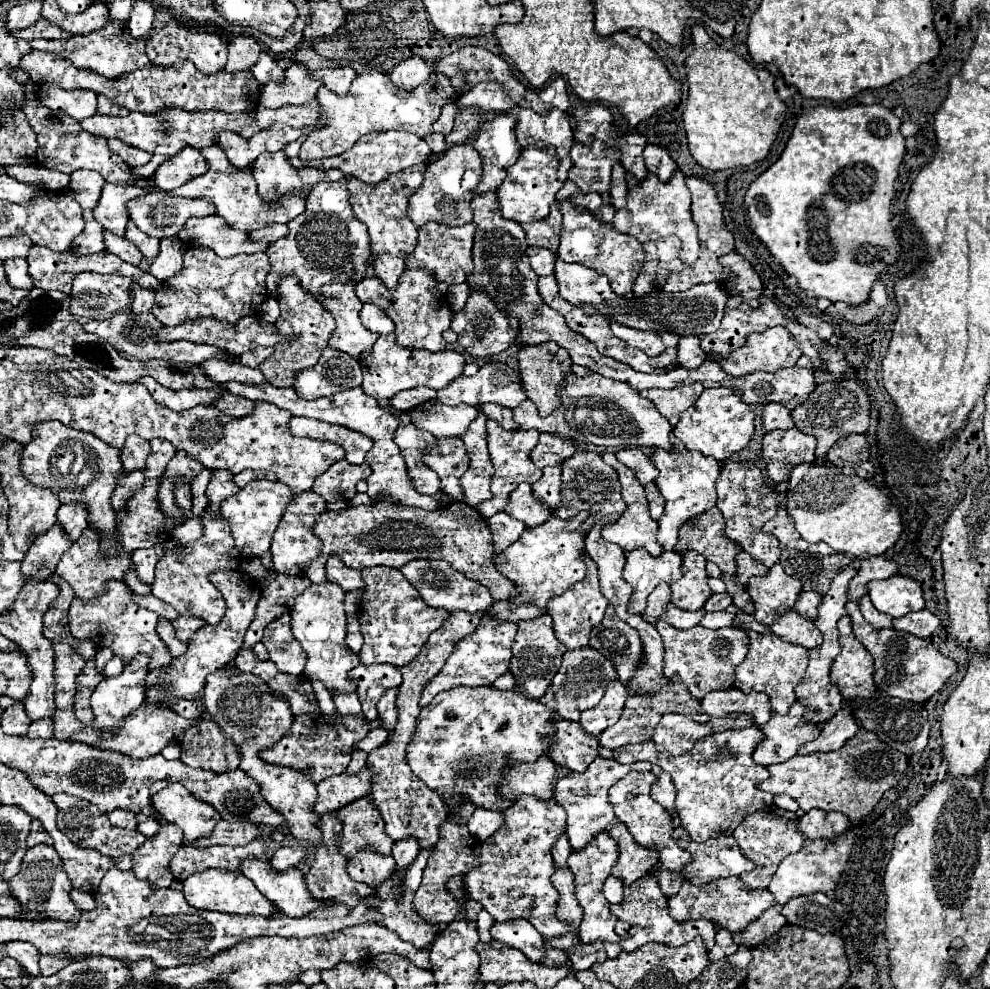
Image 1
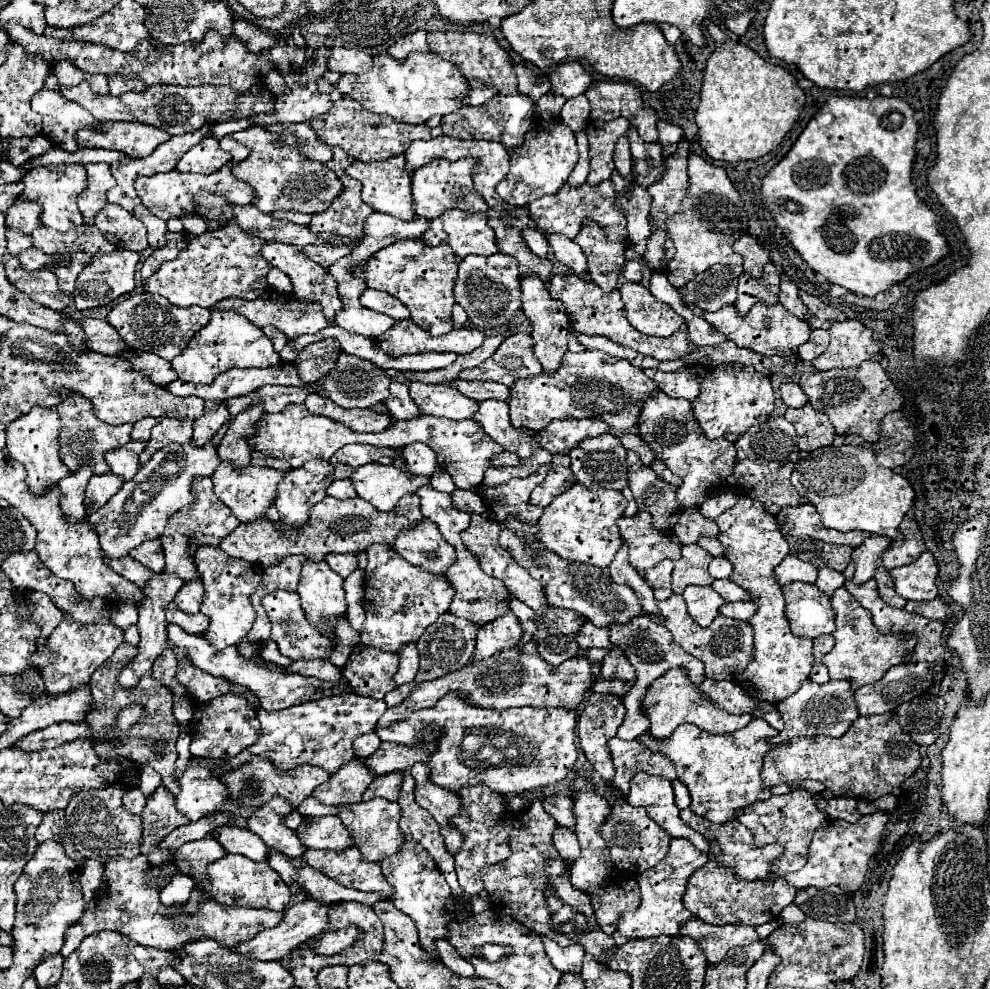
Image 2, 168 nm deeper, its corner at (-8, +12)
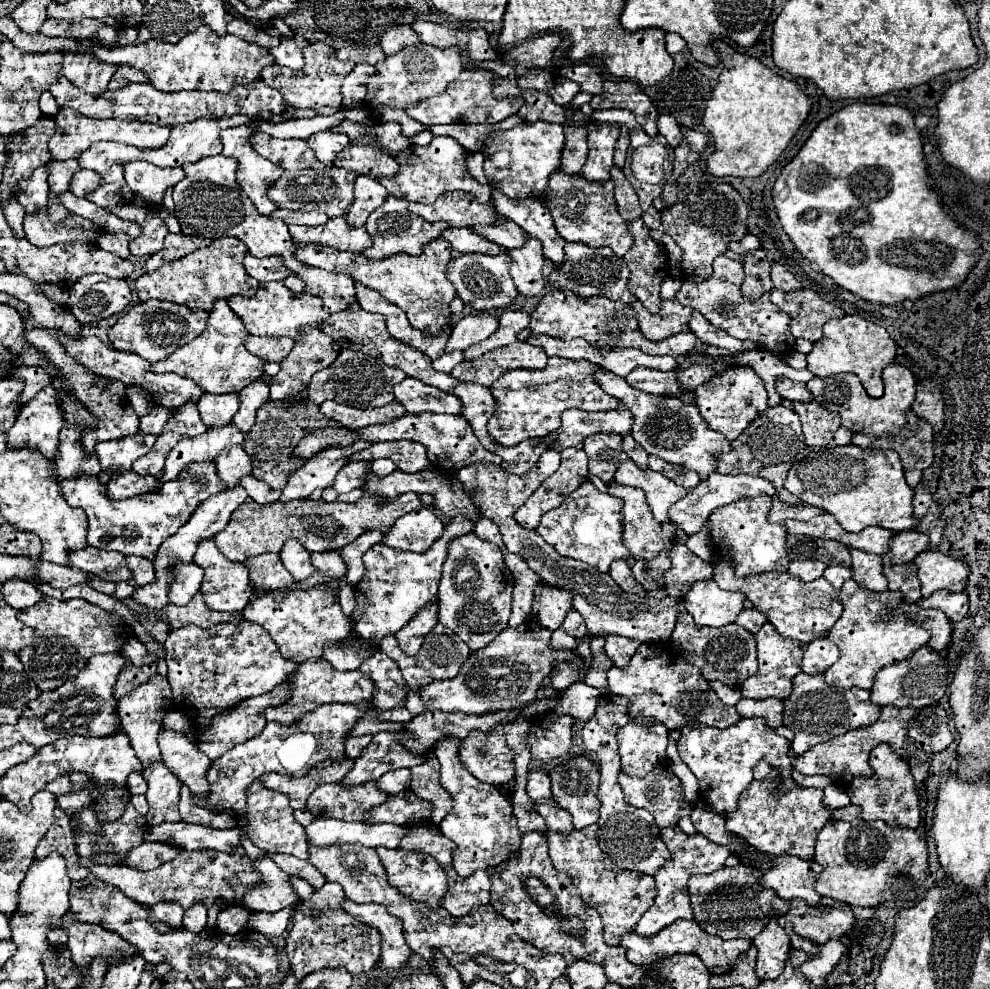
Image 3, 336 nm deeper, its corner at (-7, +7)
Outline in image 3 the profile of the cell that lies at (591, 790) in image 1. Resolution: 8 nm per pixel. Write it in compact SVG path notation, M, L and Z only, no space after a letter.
M627 723L619 733L619 755L623 773L631 777L643 777L655 767L663 767L667 761L667 727L663 723Z

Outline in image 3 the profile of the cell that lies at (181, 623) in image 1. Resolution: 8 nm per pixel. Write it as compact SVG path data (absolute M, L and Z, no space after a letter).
M177 563L173 567L175 583L169 583L169 601L173 605L185 605L199 591L203 581L203 571L195 563Z

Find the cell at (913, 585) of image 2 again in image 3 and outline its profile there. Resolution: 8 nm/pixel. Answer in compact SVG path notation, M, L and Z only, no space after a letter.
M937 549L923 551L915 557L915 565L919 567L919 581L923 597L929 597L939 589L963 591L969 577L969 567L965 561L949 557Z

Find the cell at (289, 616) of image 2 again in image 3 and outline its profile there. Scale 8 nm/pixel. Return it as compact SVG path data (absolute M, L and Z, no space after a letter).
M325 585L311 587L307 591L303 591L303 589L291 591L291 593L287 593L287 597L281 603L273 601L271 595L263 595L259 599L255 599L253 603L249 603L249 607L245 607L243 615L247 621L265 627L267 633L271 635L271 639L275 641L281 657L291 659L295 663L319 659L323 655L323 649L329 643L337 643L353 631L351 619L341 611L339 597L335 597L335 593L329 591L329 587L325 587Z

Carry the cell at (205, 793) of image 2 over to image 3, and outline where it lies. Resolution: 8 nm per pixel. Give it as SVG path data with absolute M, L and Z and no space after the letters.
M161 727L157 739L165 765L191 789L193 795L207 795L207 771L211 761L193 743L189 743L183 733L169 727Z

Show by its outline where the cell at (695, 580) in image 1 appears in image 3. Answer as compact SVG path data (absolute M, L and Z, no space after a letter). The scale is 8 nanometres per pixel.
M677 543L671 549L671 563L671 569L663 575L665 589L671 597L685 597L685 593L695 581L713 577L713 567L707 561L693 555L685 545Z

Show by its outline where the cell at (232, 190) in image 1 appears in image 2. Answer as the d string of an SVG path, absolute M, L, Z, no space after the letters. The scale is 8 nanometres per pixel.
M250 126L246 130L234 132L232 138L236 142L242 142L246 148L250 148L250 156L242 162L234 162L232 174L238 180L244 180L254 188L254 206L262 210L264 214L270 214L274 210L294 210L294 212L322 212L330 206L330 202L340 194L342 182L336 178L332 170L328 170L322 162L308 160L298 150L292 150L292 146L302 144L302 138L284 138L286 146L276 148L274 142L278 140L276 134L270 134L268 130L260 126Z

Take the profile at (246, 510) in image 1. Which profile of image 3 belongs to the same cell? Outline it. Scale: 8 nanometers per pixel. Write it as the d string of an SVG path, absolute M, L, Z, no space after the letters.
M243 445L229 447L229 451L221 451L215 463L219 477L227 487L237 487L243 475L251 475L251 459L245 453Z

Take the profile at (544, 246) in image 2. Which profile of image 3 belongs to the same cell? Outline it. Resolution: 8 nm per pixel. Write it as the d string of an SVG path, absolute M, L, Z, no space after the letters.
M507 221L507 223L501 223L501 225L473 225L471 227L473 231L477 231L479 235L483 235L485 239L497 243L497 245L503 245L507 249L515 249L515 247L521 247L525 243L525 231L513 223L513 221Z

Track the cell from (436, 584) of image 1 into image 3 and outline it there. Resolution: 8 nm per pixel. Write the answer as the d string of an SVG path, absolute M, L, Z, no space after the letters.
M419 507L417 511L399 517L385 535L383 543L393 549L423 553L441 537L441 533L441 519L437 519L429 507Z

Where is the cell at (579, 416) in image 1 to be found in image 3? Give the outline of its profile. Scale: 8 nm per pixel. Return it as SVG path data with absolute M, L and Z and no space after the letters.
M549 357L547 367L541 371L525 371L525 369L513 369L507 371L505 375L501 375L501 379L497 379L489 391L495 395L495 413L489 419L487 427L489 427L489 435L497 445L503 447L511 447L515 443L521 443L527 437L547 437L549 433L553 433L559 423L561 423L561 413L567 409L581 409L581 411L611 411L617 407L617 399L605 395L605 391L601 387L597 387L597 383L593 381L591 373L597 371L599 367L595 363L589 361L571 361L571 359L563 359L563 357Z

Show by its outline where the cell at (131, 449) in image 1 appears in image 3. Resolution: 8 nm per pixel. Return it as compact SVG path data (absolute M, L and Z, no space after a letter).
M155 405L149 415L141 417L141 427L139 427L139 429L141 429L143 433L155 433L155 435L159 435L161 429L163 429L163 425L165 425L165 421L167 421L169 417L171 417L171 409Z

